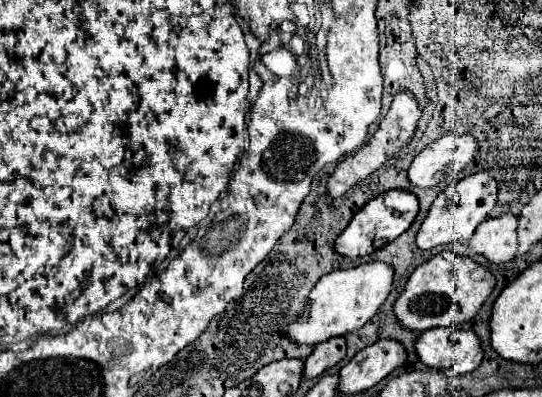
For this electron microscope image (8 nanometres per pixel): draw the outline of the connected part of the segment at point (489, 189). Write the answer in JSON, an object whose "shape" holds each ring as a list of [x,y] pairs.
{"shape":[[[475,173],[469,175],[449,187],[445,187],[437,199],[433,201],[427,219],[423,221],[415,243],[419,249],[433,249],[437,245],[447,245],[447,243],[457,243],[457,241],[469,241],[473,231],[481,221],[485,221],[495,207],[497,201],[497,183],[491,175],[487,173]]]}

